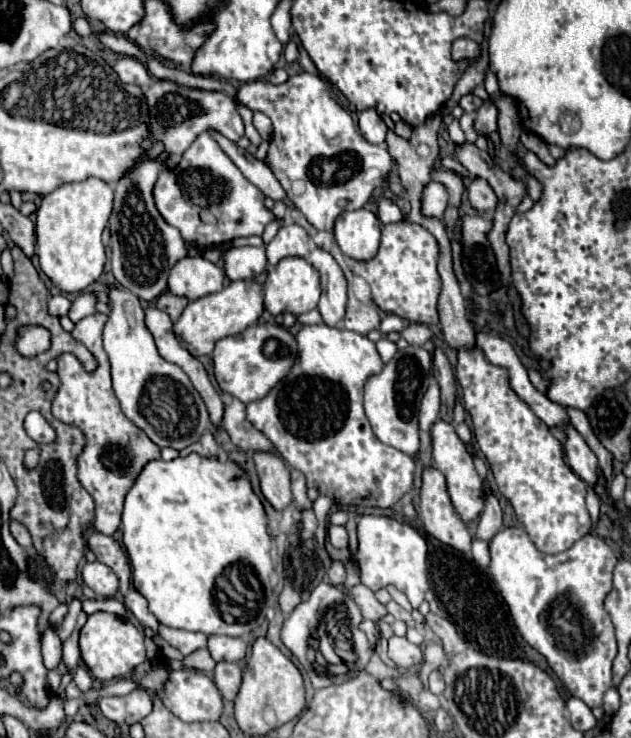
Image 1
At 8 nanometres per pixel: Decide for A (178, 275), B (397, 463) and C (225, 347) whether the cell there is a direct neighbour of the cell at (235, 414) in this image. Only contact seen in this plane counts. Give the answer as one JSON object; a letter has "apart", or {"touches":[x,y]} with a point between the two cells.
{"A":"apart","B":{"touches":[258,429]},"C":{"touches":[238,399]}}

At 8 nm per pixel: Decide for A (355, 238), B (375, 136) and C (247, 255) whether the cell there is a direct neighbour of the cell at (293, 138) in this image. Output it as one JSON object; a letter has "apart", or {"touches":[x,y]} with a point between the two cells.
{"A":{"touches":[344,212]},"B":{"touches":[365,137]},"C":"apart"}

